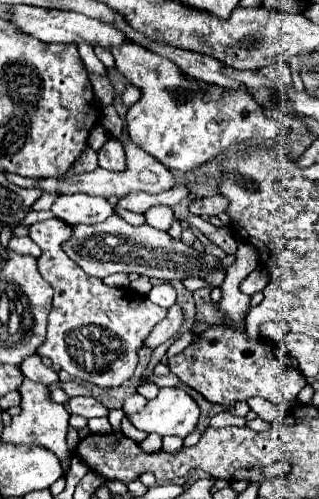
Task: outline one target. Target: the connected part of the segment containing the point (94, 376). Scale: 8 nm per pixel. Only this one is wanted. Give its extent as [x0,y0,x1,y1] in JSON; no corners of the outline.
[30,219,168,389]

